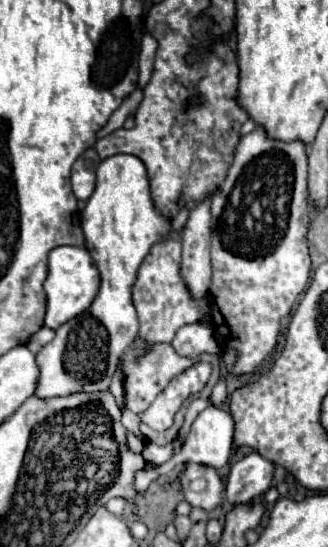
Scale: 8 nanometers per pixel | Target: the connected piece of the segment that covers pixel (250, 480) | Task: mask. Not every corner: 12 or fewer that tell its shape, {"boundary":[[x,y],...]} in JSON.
{"boundary":[[250,453],[232,465],[226,497],[248,503],[270,489],[274,463]]}

